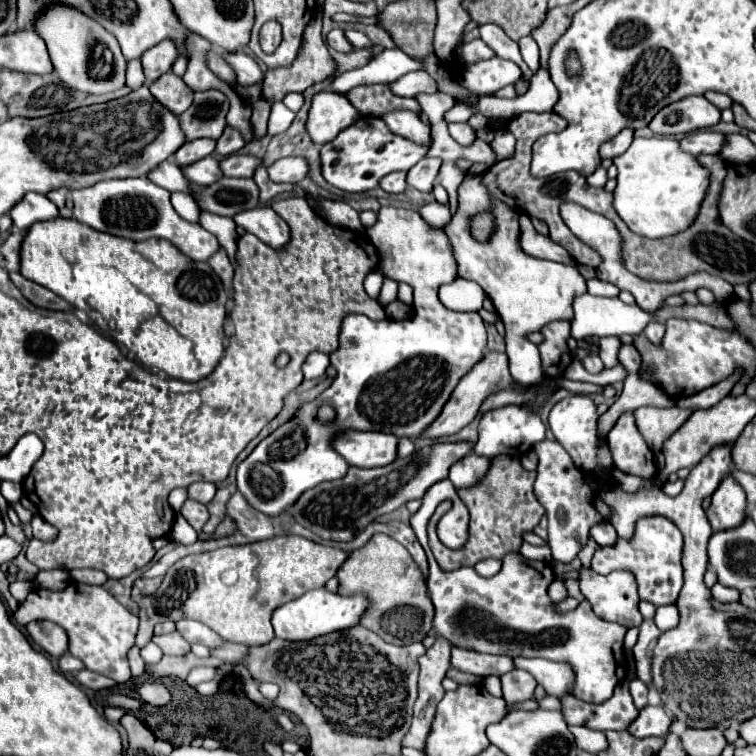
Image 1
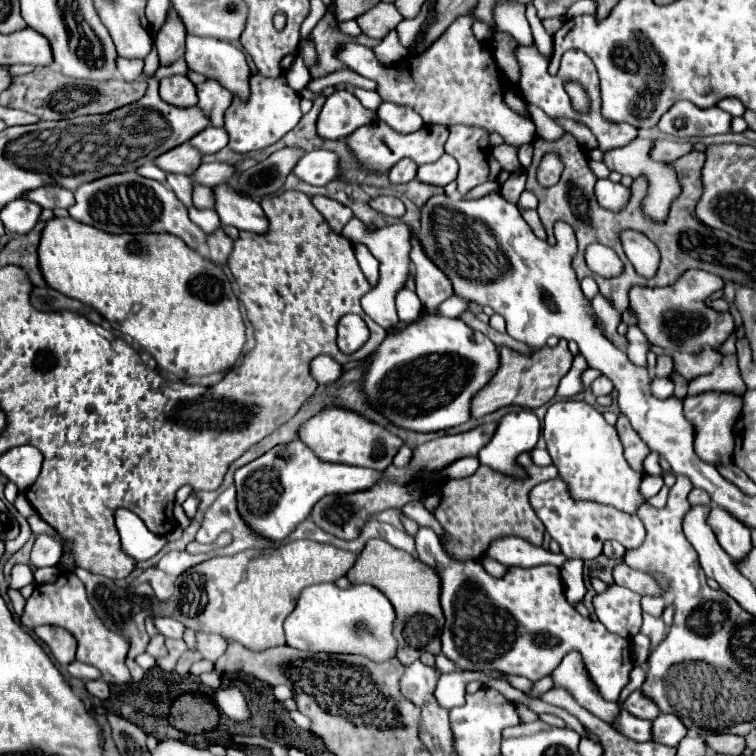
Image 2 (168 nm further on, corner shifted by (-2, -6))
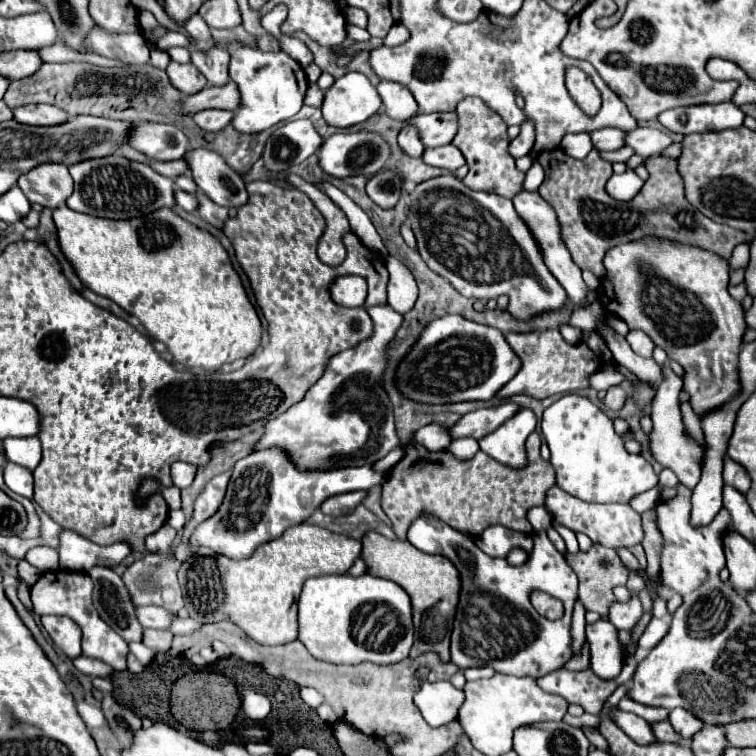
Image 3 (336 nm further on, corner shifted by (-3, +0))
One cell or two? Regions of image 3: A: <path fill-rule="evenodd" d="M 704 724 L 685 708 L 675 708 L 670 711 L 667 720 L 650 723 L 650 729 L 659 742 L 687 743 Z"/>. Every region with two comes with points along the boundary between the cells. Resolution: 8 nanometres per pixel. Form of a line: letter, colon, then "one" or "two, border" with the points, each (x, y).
A: two, border (667, 718), (673, 731), (684, 741)

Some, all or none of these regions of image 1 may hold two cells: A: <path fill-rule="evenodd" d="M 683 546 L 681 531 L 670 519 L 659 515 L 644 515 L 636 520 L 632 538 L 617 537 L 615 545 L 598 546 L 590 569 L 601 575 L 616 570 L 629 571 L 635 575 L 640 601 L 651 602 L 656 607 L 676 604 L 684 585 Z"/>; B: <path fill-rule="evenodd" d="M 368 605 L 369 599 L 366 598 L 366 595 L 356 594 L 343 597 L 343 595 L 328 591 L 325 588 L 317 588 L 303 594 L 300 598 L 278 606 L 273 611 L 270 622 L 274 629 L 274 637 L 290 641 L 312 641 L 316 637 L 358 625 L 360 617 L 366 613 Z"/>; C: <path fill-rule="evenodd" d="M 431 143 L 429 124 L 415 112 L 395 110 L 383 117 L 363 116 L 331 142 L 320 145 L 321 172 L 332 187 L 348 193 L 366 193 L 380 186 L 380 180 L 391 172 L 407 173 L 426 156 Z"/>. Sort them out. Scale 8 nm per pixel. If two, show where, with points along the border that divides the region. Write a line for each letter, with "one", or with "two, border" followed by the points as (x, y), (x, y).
A: one
B: one
C: two, border (382, 117), (387, 127), (393, 132), (416, 143), (428, 146)

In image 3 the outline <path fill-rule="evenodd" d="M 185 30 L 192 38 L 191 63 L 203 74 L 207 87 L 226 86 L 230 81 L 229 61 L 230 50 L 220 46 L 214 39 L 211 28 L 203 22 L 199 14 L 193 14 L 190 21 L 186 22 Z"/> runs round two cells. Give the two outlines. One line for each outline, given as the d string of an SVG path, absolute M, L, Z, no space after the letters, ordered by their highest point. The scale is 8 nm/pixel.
M193 14L193 17L190 17L190 21L186 22L185 30L192 38L189 49L195 53L209 53L209 50L217 49L220 46L217 39L214 39L211 28L206 25L206 22L203 22L199 14Z
M219 46L217 49L209 50L209 53L191 51L191 57L191 63L206 79L207 87L226 86L227 82L231 82L229 77L230 50Z

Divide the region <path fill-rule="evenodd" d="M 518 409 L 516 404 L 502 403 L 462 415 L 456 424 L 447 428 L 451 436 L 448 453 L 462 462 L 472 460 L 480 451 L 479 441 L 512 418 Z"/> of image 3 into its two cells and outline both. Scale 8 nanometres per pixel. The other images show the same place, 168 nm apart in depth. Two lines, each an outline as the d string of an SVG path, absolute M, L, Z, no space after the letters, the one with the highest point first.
M502 403L462 415L456 424L447 428L451 441L457 441L459 438L472 438L474 441L480 441L512 418L518 409L519 406L516 404Z
M459 438L457 441L451 441L447 451L451 457L459 461L469 461L480 451L479 441L474 441L472 438Z

